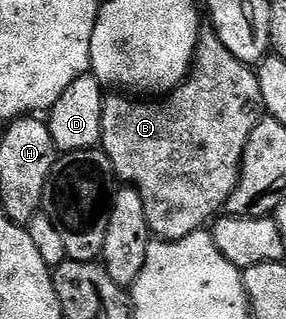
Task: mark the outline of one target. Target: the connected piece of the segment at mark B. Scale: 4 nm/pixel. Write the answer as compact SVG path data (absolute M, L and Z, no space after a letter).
M206 28L198 36L198 52L194 55L193 67L185 82L181 82L175 90L171 90L165 95L164 100L139 100L134 96L118 96L122 98L107 97L104 104L104 116L102 117L102 140L100 149L112 160L112 168L115 175L123 183L129 184L138 190L144 200L144 210L148 216L151 235L167 242L175 242L184 236L192 236L197 230L203 229L211 220L217 219L226 209L226 201L232 196L236 184L240 180L242 171L242 157L248 144L248 136L252 136L252 128L264 117L262 108L262 97L260 96L260 80L257 73L247 63L236 60L228 48L220 40L220 36L215 34L213 29Z

